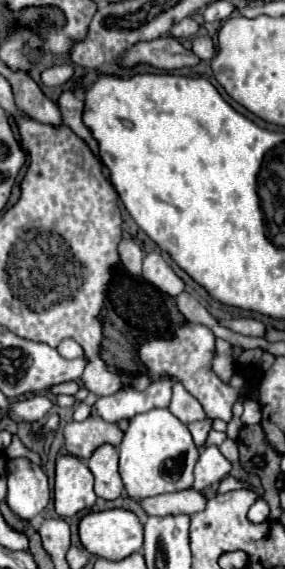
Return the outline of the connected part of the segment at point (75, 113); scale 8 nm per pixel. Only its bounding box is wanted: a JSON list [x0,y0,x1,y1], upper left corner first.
[57,99,97,155]

